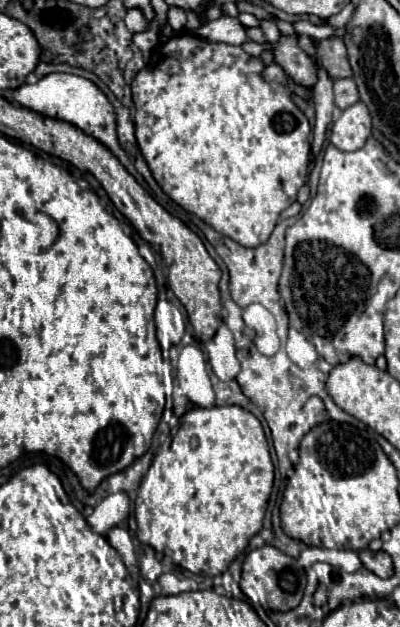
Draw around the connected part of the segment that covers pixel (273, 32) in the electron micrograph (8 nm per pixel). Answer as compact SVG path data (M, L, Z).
M261 20L260 27L263 30L267 40L271 43L277 42L279 37L281 37L281 33L275 25L274 22L269 20Z

